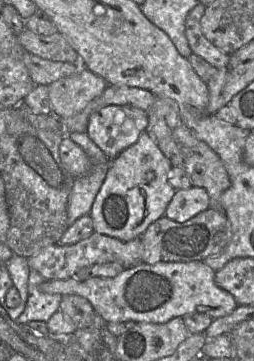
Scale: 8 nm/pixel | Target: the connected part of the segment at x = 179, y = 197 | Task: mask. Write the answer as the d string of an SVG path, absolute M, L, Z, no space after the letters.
M201 187L176 190L165 216L176 222L185 222L210 207L210 197Z

